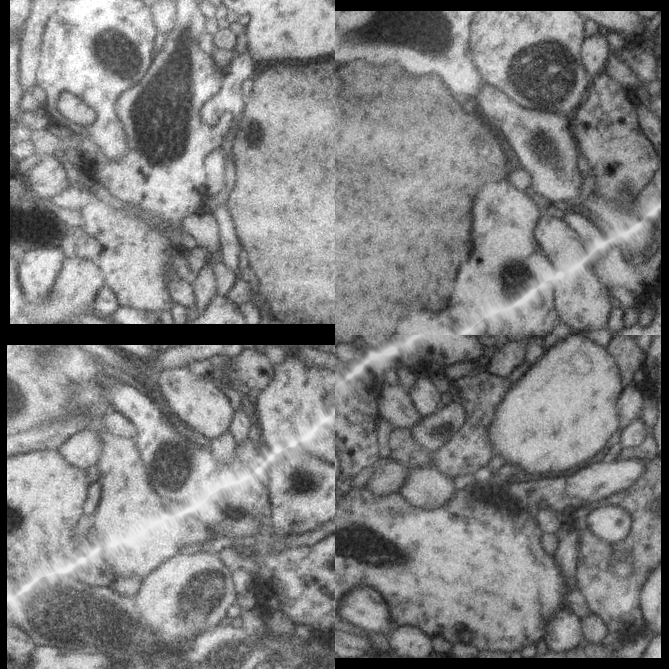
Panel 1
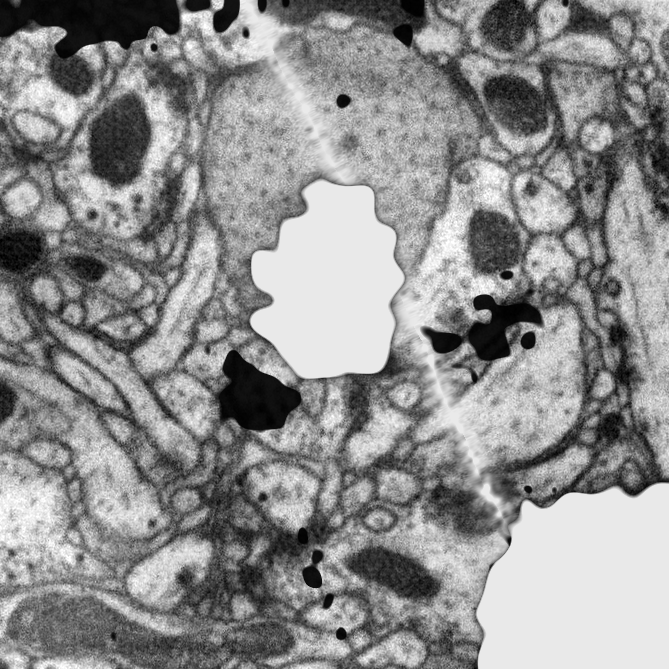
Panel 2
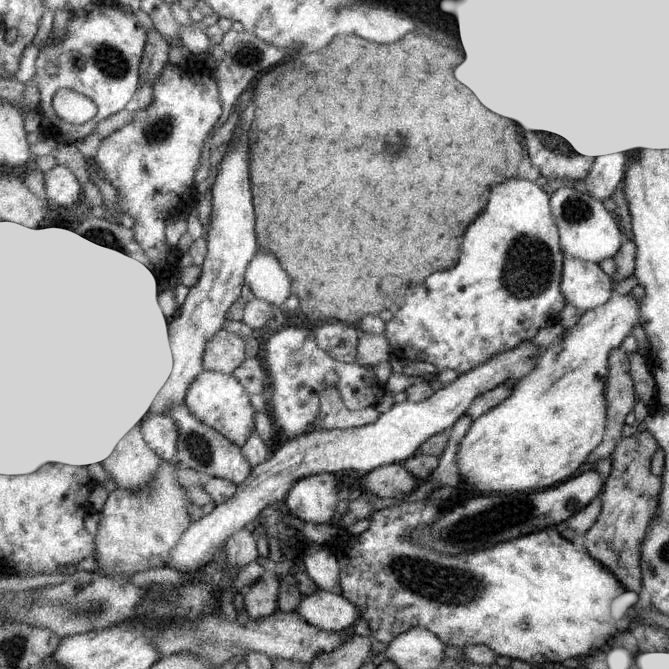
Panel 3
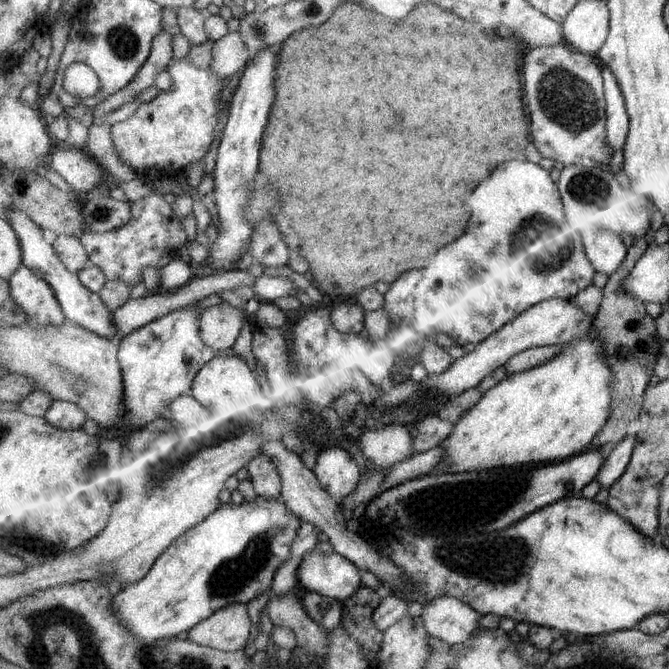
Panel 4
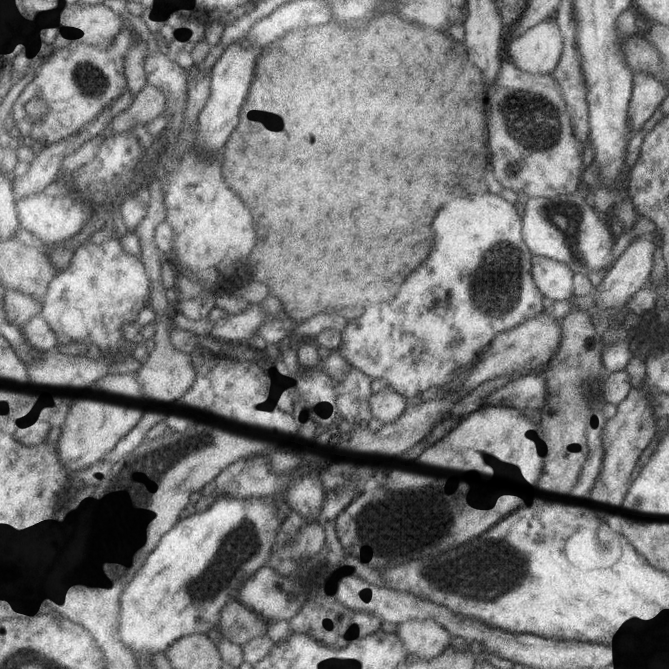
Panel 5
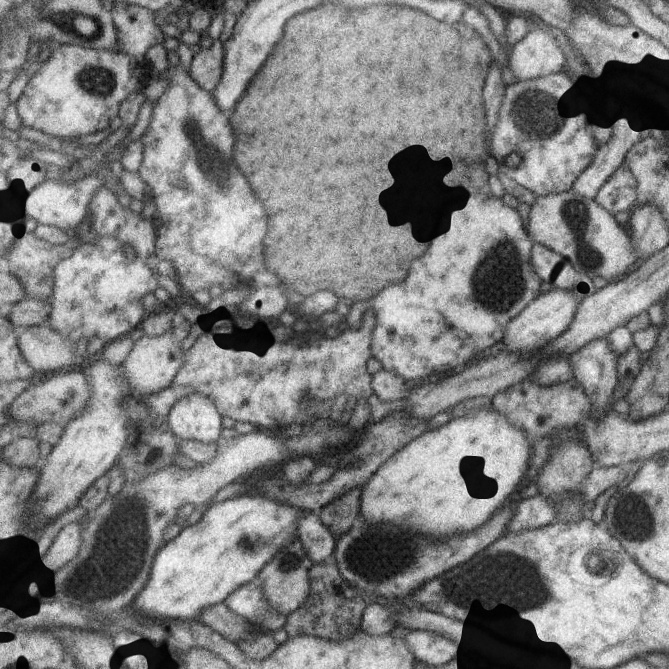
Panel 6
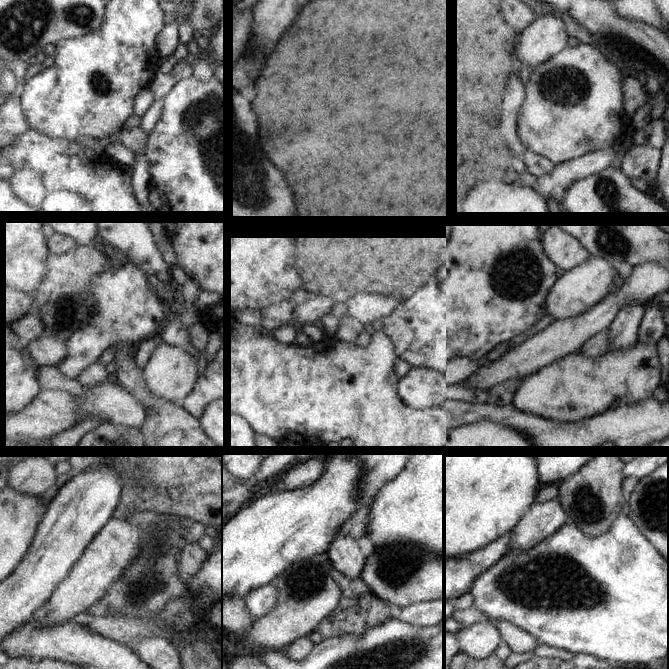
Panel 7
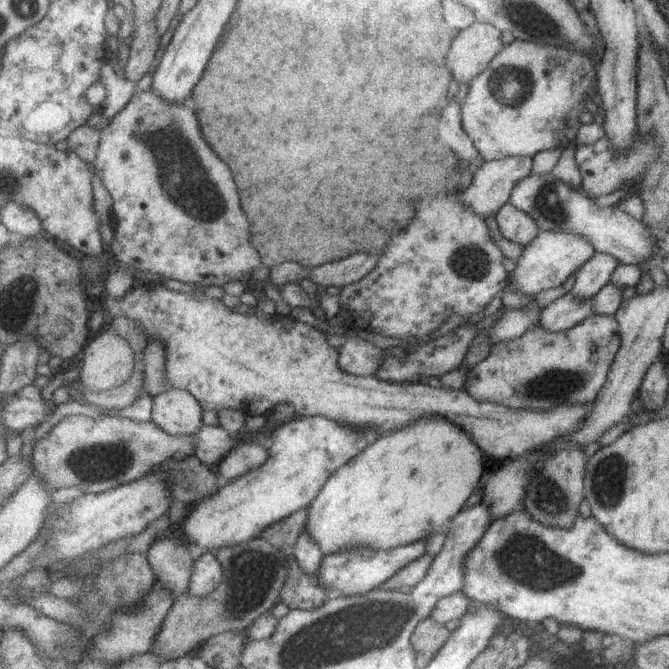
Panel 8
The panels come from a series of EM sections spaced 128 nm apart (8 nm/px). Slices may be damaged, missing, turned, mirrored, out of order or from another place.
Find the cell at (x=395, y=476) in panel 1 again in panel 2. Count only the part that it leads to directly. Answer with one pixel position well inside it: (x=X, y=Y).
(x=355, y=497)

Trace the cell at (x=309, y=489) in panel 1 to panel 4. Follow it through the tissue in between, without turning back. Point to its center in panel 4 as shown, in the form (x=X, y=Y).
(x=337, y=470)

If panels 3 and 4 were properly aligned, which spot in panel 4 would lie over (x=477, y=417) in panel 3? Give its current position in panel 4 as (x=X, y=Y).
(x=498, y=385)

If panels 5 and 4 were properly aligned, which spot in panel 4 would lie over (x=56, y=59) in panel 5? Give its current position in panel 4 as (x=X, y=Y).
(x=99, y=26)

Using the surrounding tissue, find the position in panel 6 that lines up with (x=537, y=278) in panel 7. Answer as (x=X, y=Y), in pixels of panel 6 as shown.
(x=521, y=291)

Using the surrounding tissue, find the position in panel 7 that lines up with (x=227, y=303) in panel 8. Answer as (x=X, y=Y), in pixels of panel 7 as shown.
(x=283, y=331)

